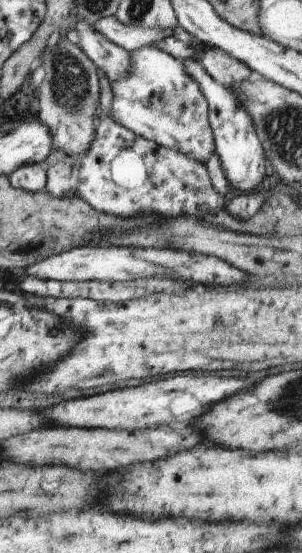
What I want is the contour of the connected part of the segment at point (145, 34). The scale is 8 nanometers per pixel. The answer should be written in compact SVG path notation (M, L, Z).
M114 16L97 20L91 25L91 29L98 31L106 40L129 53L143 45L162 43L163 38L172 33L172 29L148 29L121 25Z

